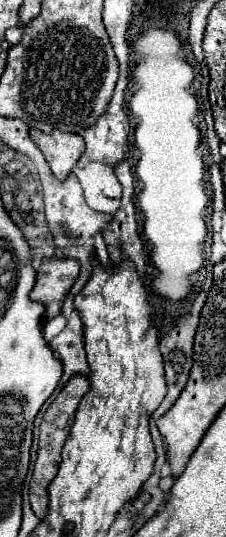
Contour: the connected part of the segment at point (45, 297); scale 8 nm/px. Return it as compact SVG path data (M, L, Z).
M47 259L37 267L37 281L29 293L31 301L37 301L45 307L47 319L53 319L61 313L63 297L71 289L79 275L79 263L73 259Z

